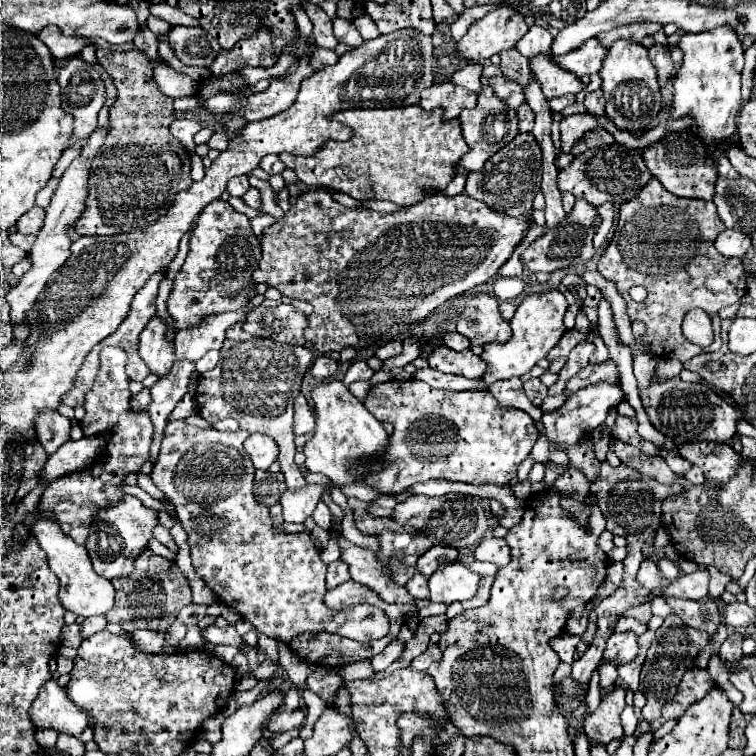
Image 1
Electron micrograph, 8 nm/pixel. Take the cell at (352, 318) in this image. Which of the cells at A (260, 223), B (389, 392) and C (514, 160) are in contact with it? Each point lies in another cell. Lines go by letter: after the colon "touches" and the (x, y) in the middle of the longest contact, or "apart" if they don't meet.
A: touches (267, 228)
B: apart
C: touches (493, 207)

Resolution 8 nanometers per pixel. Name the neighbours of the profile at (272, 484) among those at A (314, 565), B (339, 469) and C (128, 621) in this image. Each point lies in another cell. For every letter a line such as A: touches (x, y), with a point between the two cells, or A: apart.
A: touches (253, 492)
B: apart
C: apart

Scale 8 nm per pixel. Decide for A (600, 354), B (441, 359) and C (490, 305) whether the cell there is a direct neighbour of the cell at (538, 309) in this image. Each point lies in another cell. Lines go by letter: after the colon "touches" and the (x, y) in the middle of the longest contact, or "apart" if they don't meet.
A: apart
B: touches (486, 365)
C: touches (504, 341)

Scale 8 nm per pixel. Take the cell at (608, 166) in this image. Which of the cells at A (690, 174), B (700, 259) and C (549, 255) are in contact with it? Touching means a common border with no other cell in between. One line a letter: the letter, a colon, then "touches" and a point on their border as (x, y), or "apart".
A: touches (645, 164)
B: touches (637, 192)
C: touches (587, 201)

